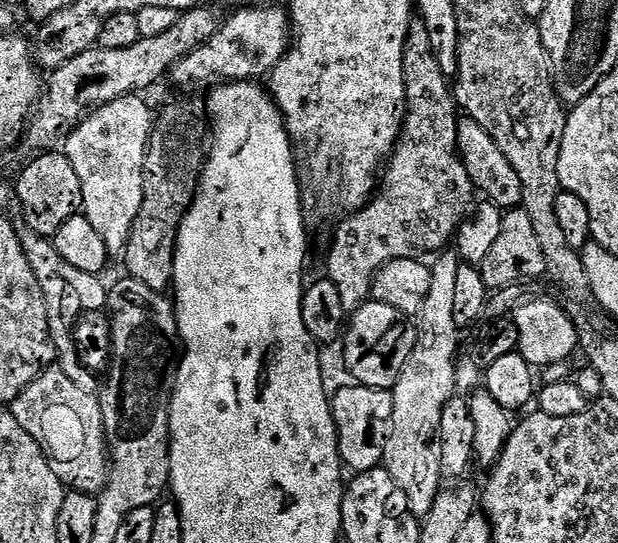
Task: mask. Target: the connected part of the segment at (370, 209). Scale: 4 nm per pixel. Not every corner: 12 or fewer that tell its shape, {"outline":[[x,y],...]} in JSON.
{"outline":[[428,28],[404,44],[384,181],[334,234],[347,312],[374,273],[445,251],[476,197]]}

